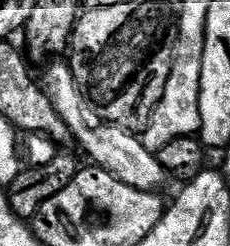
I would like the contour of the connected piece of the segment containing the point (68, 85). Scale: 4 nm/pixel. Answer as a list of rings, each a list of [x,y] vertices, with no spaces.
[[[64,61],[54,62],[57,63],[45,74],[45,82],[43,78],[43,89],[48,94],[50,101],[53,102],[54,109],[69,126],[75,142],[77,138],[78,144],[89,153],[88,161],[92,165],[98,166],[100,170],[111,172],[111,176],[123,180],[123,184],[127,184],[131,188],[160,191],[162,189],[160,186],[167,182],[167,175],[165,169],[159,164],[156,153],[146,148],[140,137],[132,130],[124,130],[108,124],[89,126],[87,119],[80,118],[77,113],[80,112],[81,106],[83,107],[83,102],[81,91],[75,88],[73,71]]]

